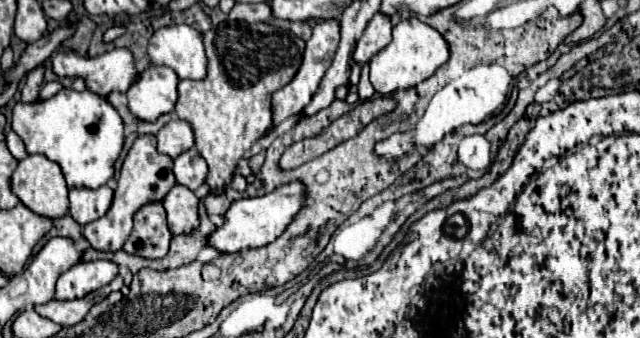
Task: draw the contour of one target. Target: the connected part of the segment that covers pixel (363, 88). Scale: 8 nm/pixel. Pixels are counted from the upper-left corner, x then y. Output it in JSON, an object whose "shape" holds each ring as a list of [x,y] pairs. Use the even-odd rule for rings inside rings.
{"shape":[[[368,64],[362,66],[362,74],[360,74],[360,82],[358,82],[358,96],[360,96],[360,100],[368,100],[374,96],[374,86],[368,80]]]}

